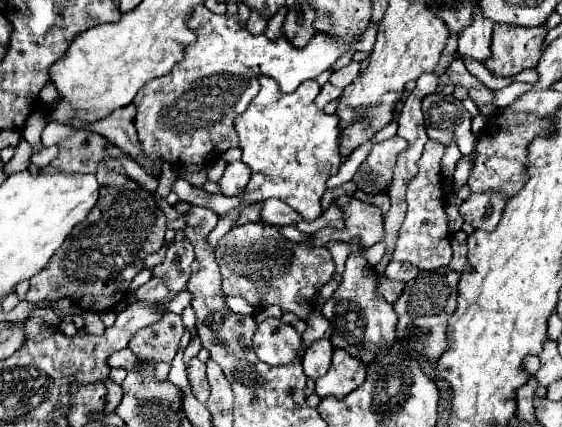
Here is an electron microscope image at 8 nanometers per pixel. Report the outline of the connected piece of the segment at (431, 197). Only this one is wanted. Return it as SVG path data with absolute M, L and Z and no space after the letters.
M428 140L424 146L424 154L418 164L418 174L408 184L406 192L406 218L398 232L398 240L392 252L392 260L406 260L420 270L436 270L450 264L452 248L448 234L448 218L444 214L444 198L440 186L440 160L444 154L444 146L436 140Z

